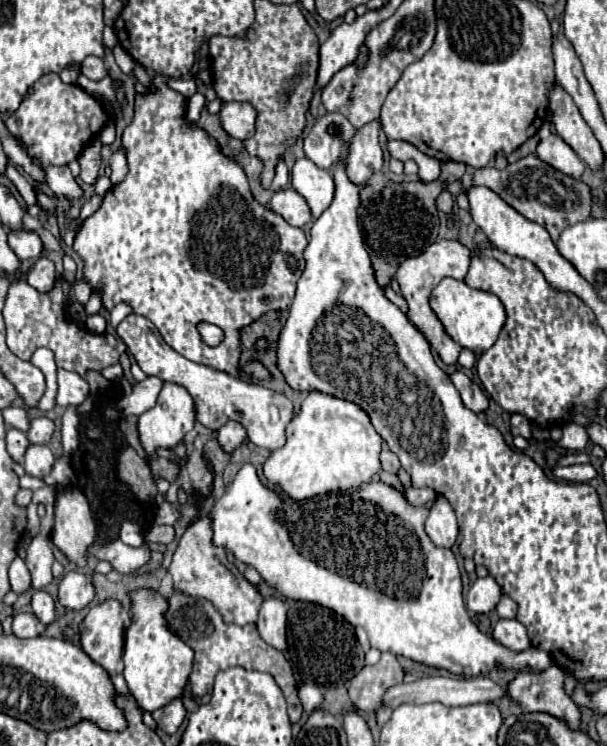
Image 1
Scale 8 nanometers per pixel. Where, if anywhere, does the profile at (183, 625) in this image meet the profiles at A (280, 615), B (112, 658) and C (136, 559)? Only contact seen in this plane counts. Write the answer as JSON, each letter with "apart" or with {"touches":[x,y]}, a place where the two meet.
{"A":{"touches":[266,642]},"B":"apart","C":"apart"}

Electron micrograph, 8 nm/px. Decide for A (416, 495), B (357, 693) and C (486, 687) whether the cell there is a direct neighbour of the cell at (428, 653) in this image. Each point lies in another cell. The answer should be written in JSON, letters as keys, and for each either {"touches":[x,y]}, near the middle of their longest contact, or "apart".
{"A":{"touches":[410,503]},"B":{"touches":[390,653]},"C":{"touches":[472,676]}}

